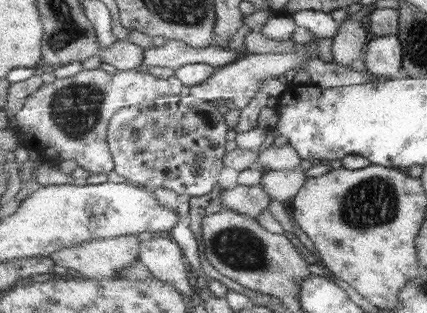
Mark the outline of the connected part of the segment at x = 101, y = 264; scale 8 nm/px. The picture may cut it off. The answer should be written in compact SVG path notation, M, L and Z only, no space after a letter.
M137 235L120 236L117 238L96 238L88 240L81 246L64 248L52 254L51 258L56 260L56 264L62 269L73 268L85 278L118 278L119 270L133 267L133 264L141 261L141 245Z

